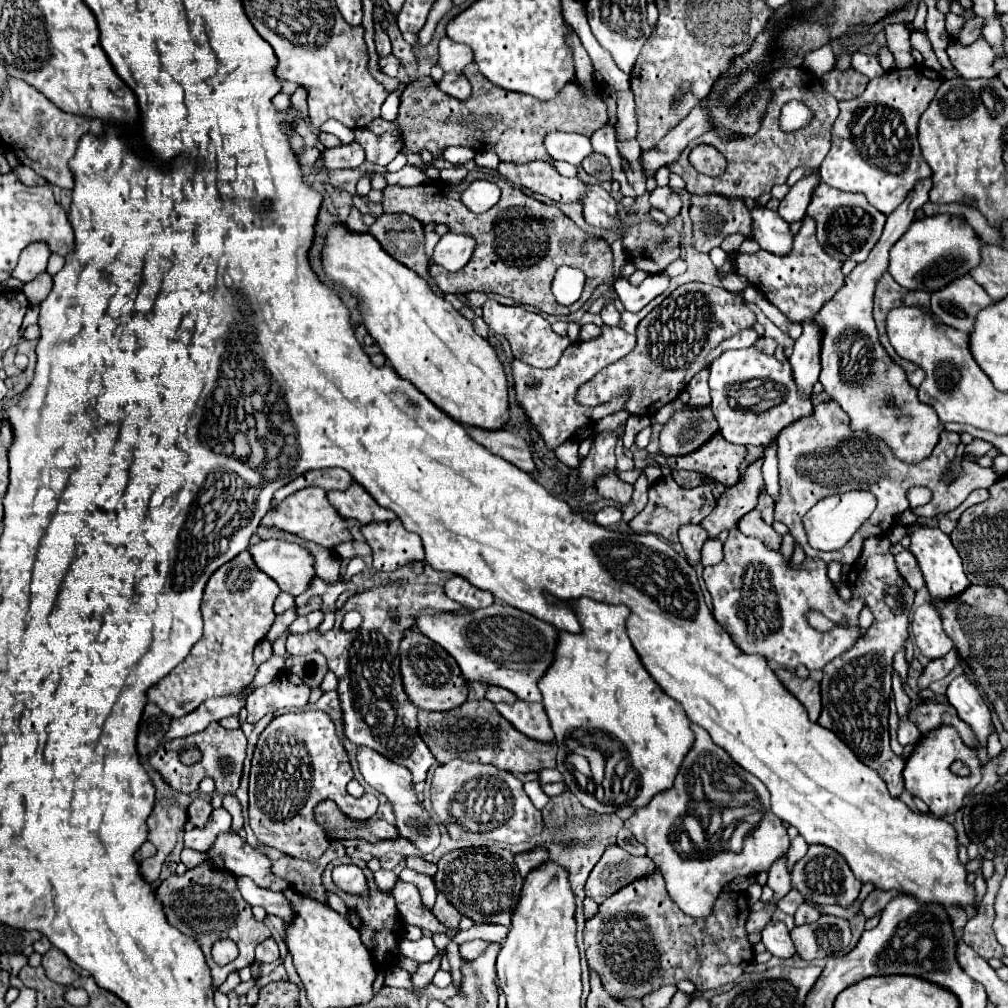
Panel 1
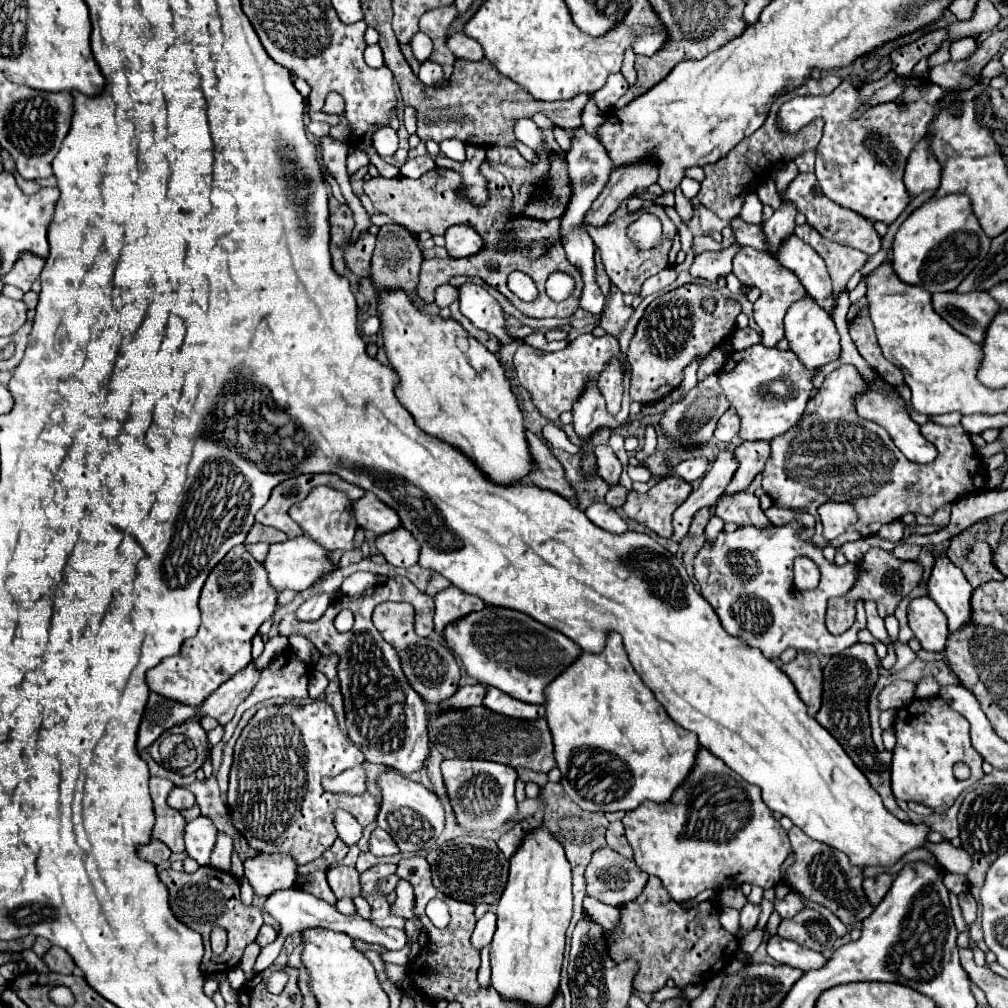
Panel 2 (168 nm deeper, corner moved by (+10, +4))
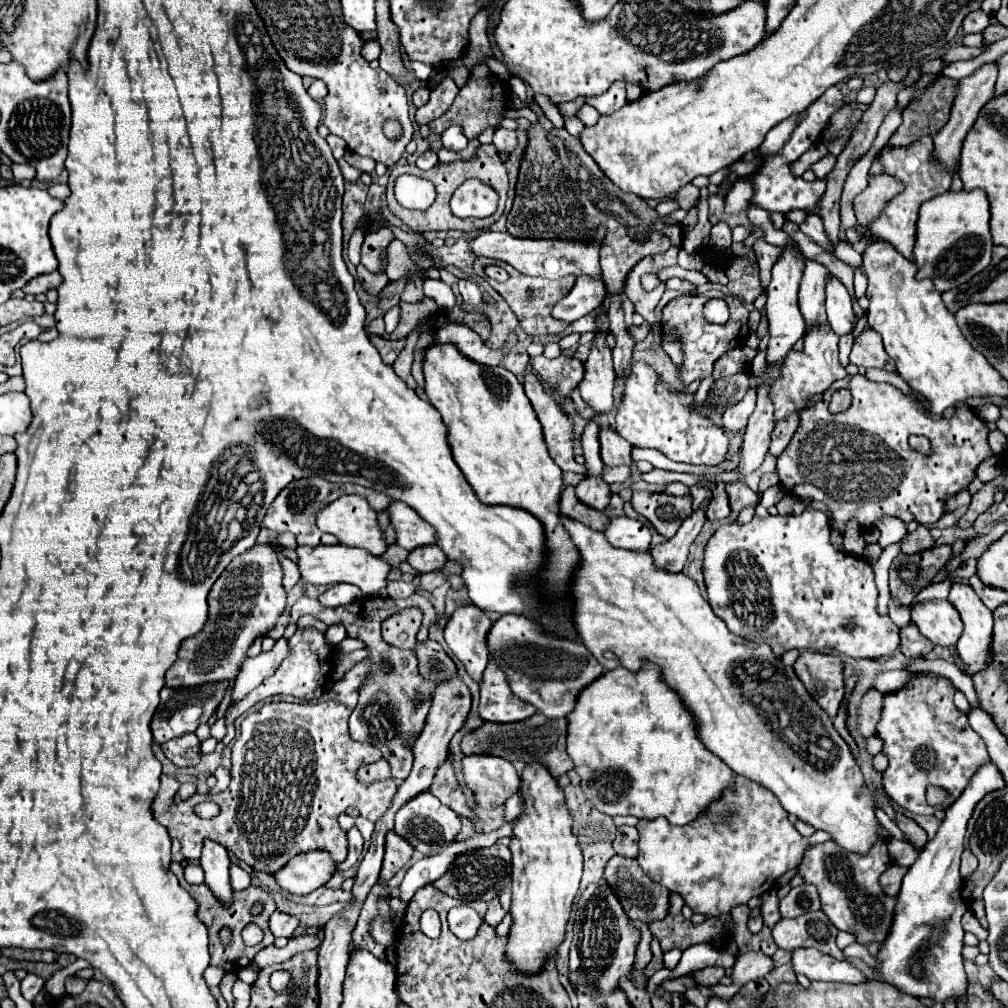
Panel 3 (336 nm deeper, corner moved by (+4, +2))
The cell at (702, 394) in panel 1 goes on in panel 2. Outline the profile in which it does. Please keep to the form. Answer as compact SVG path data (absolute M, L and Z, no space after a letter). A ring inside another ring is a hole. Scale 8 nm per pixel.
M725 347L725 349L715 349L703 363L701 363L701 367L699 367L699 371L697 371L697 377L699 377L699 381L703 381L705 377L709 377L713 371L719 371L719 367L723 365L723 359L727 359L727 355L729 355L729 351L731 351L733 347Z

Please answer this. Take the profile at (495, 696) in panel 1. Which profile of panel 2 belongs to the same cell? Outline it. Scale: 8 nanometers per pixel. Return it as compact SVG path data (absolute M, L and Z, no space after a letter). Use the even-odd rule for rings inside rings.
M481 683L471 685L471 687L459 687L459 691L451 699L439 703L437 707L443 709L443 707L473 707L473 705L483 705L485 693L487 693L487 685L481 685Z

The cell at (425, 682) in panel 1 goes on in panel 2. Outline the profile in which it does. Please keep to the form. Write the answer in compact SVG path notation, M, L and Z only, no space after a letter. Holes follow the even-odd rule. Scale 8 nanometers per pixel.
M393 601L379 603L373 611L373 623L377 631L383 635L383 639L397 649L409 685L419 693L419 697L425 703L437 705L455 695L455 691L459 689L459 665L455 663L453 653L445 647L441 639L419 637L413 631L413 607L409 603L393 603Z

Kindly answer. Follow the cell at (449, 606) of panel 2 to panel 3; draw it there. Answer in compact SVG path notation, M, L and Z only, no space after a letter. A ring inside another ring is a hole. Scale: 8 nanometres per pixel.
M465 605L451 615L445 627L447 645L451 647L455 657L463 663L463 667L467 669L469 677L475 683L481 683L483 671L489 661L487 633L491 625L493 623L481 609Z

